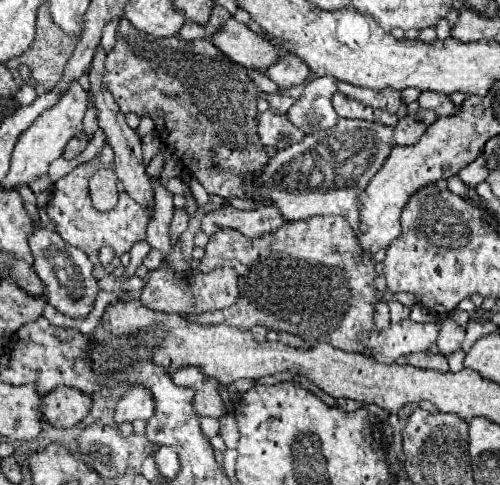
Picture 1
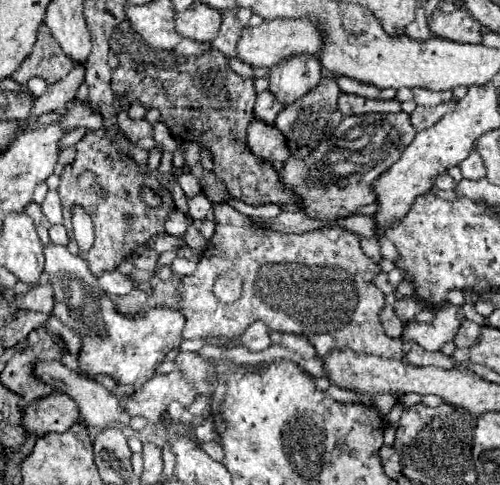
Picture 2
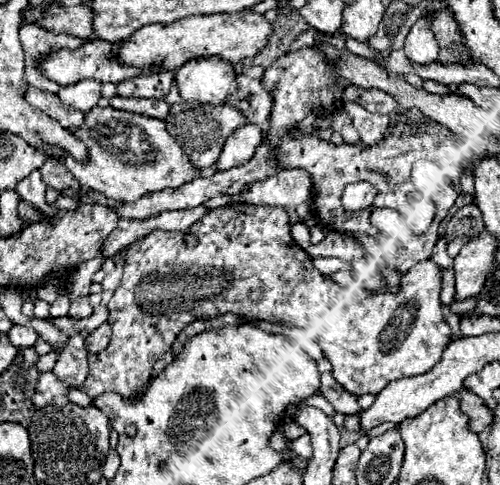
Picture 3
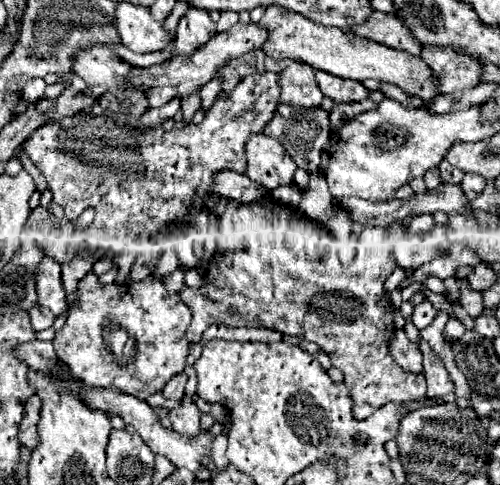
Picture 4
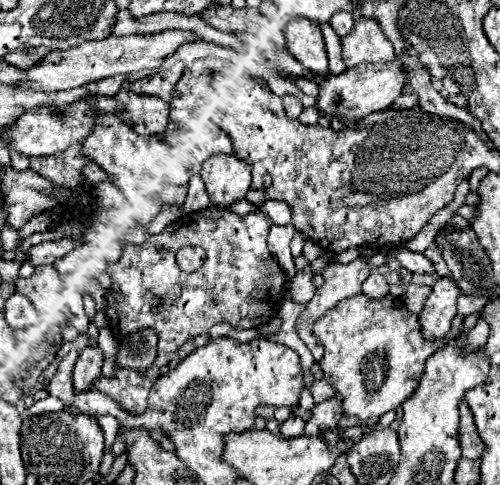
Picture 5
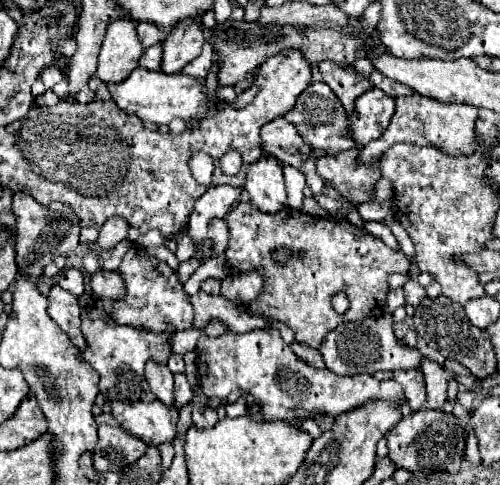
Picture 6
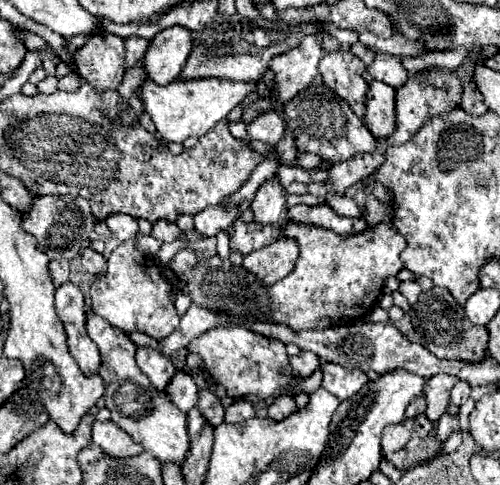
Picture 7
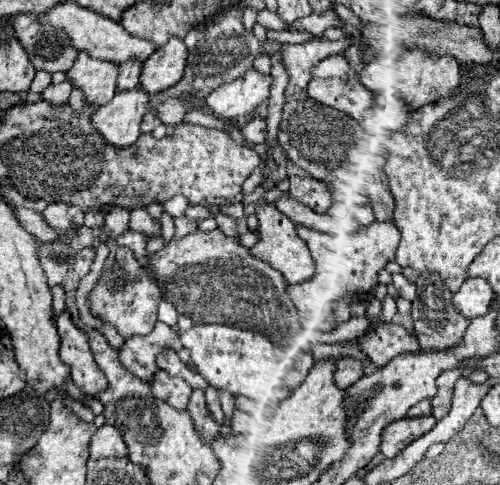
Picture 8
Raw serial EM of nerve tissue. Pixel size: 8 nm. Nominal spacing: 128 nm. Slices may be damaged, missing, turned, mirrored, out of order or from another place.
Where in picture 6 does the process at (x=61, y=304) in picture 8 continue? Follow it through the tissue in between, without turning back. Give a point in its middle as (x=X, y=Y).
(x=54, y=270)

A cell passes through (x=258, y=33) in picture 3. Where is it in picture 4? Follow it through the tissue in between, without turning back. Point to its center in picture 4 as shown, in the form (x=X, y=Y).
(x=343, y=53)

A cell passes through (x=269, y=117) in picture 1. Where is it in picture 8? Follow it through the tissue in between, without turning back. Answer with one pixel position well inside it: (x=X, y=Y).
(x=280, y=246)

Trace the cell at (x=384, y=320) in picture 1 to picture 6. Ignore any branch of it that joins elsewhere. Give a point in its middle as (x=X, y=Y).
(x=412, y=383)

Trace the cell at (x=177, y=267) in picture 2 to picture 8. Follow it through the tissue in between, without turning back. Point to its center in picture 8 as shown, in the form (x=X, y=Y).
(x=133, y=311)

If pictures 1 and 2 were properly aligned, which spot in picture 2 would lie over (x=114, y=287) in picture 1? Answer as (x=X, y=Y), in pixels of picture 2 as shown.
(x=116, y=290)

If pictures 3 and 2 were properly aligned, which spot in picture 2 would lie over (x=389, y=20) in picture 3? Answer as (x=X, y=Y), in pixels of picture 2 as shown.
(x=120, y=31)

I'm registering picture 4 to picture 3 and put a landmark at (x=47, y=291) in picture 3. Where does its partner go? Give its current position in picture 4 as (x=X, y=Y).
(x=453, y=289)

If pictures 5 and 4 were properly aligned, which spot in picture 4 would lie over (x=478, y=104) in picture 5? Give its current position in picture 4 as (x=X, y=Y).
(x=16, y=99)

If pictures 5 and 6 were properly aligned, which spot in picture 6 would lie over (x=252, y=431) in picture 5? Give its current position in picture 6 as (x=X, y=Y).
(x=243, y=426)

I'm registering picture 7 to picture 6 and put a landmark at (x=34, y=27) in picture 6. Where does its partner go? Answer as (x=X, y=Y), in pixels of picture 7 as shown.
(x=32, y=26)

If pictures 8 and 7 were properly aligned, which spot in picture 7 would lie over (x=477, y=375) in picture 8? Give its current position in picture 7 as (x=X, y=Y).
(x=477, y=382)

